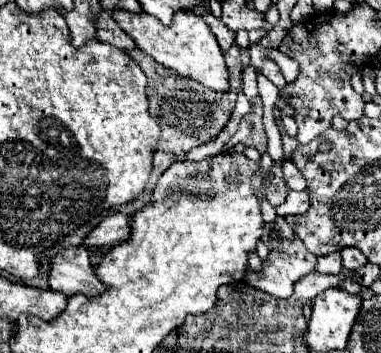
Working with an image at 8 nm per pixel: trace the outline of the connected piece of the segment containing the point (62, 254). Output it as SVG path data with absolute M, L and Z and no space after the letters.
M68 247L50 257L48 285L52 291L60 291L66 297L84 293L86 297L100 295L106 285L96 277L88 251L80 247Z

